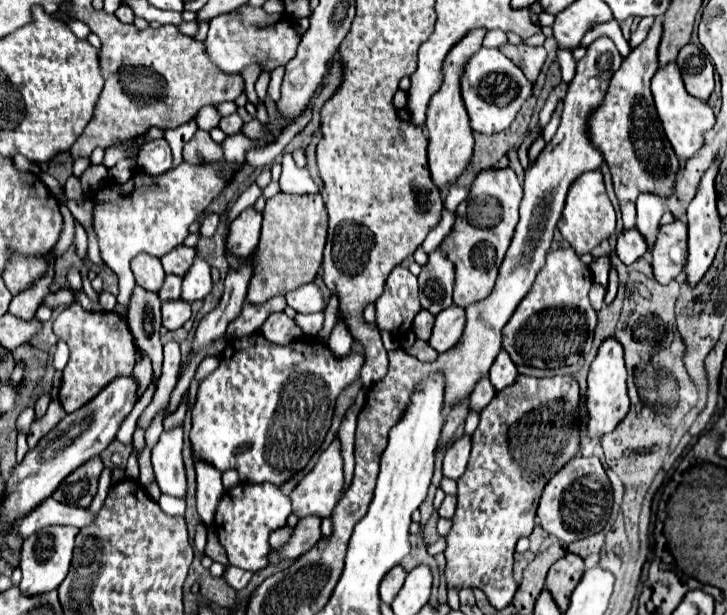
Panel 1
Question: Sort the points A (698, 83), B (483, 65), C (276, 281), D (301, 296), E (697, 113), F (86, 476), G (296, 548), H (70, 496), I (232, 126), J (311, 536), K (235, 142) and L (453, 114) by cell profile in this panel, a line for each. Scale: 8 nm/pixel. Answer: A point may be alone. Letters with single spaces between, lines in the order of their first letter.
A
B
C
D
E
F H
G J
I
K
L

